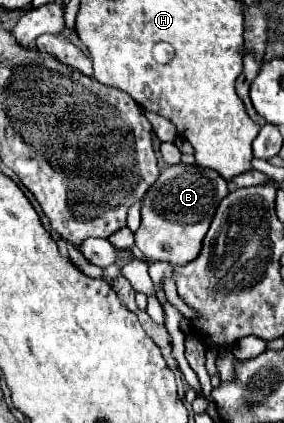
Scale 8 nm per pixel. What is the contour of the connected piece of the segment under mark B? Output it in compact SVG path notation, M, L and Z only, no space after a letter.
M169 166L147 190L141 210L141 226L135 232L135 244L147 262L189 264L201 252L201 242L209 230L219 202L229 194L227 180L215 170L197 166Z

